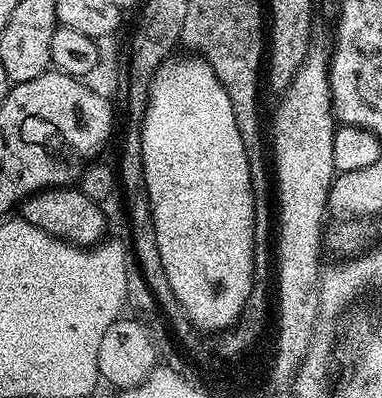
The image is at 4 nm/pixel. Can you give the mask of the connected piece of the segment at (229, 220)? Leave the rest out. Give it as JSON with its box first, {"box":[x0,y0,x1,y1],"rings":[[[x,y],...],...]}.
{"box":[140,55,254,333],"rings":[[[201,55],[182,56],[179,60],[167,58],[155,71],[149,83],[149,96],[146,110],[140,127],[142,140],[142,173],[146,179],[146,193],[150,199],[150,213],[154,219],[154,241],[160,250],[160,262],[164,266],[164,274],[168,274],[168,286],[172,286],[172,294],[180,302],[186,318],[195,328],[204,333],[215,333],[223,328],[233,328],[245,310],[245,300],[253,286],[254,266],[254,191],[250,181],[250,163],[244,150],[244,138],[240,138],[240,126],[236,126],[236,101],[228,98],[228,90],[220,82],[218,73],[210,65],[209,60]]]}

